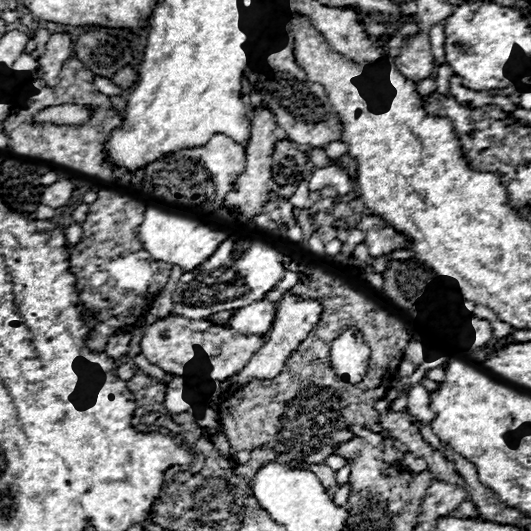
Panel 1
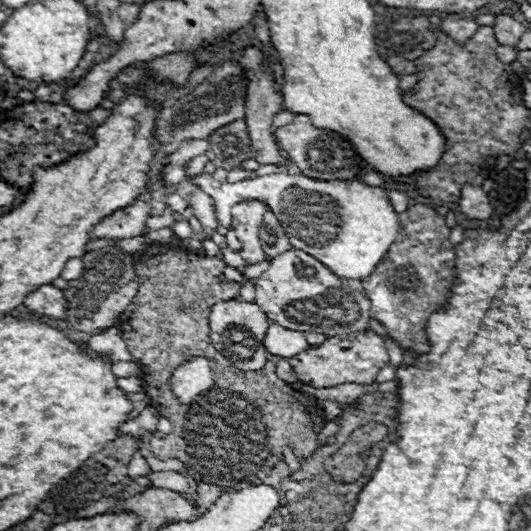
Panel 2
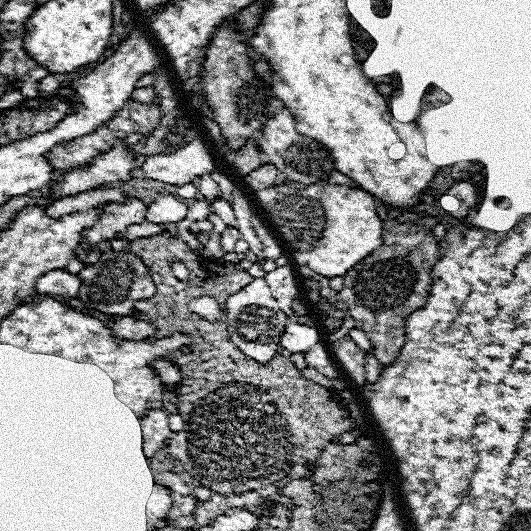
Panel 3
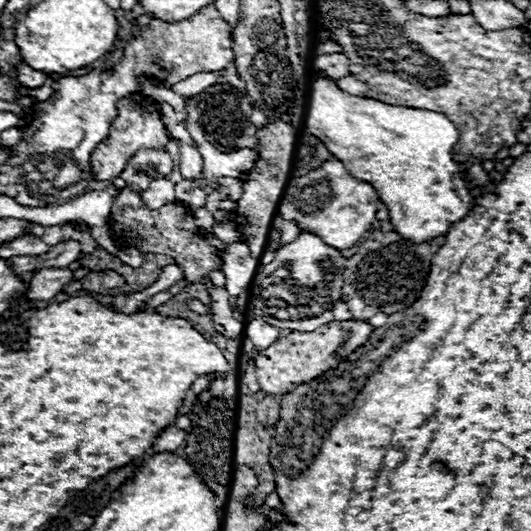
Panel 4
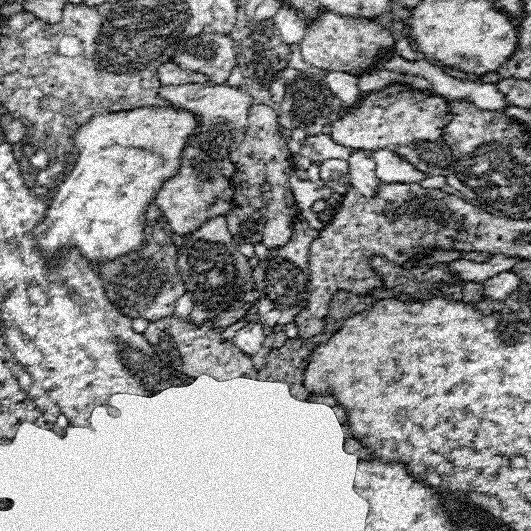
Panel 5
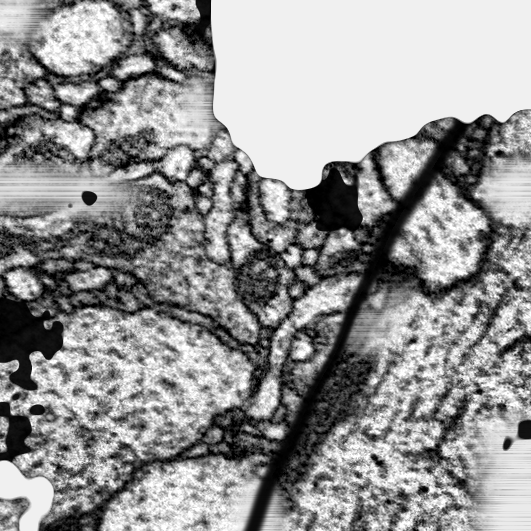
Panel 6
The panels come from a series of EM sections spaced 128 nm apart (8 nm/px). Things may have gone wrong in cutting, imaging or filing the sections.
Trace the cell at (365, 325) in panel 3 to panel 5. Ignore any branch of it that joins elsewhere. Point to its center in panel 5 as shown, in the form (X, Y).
(146, 285)

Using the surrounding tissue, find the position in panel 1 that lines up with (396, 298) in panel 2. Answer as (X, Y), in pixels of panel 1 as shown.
(141, 282)

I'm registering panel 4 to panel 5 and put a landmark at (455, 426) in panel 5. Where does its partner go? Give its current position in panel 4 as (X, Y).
(87, 422)

